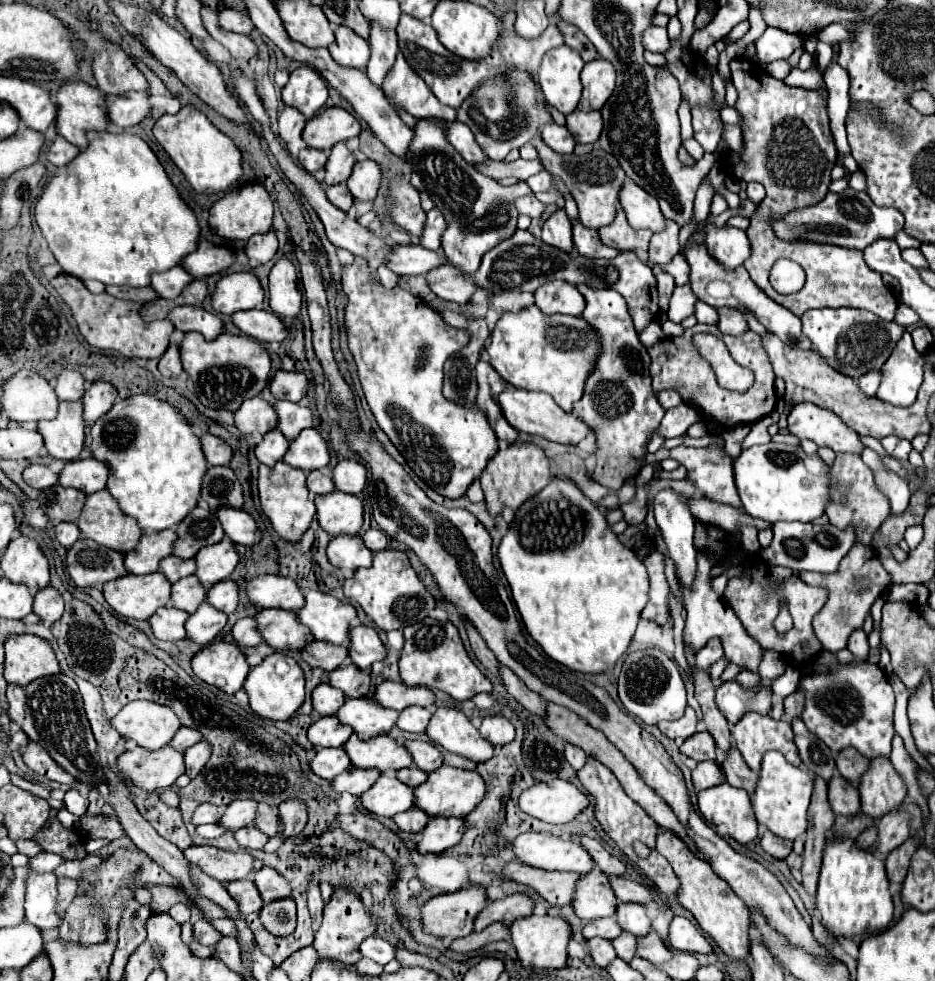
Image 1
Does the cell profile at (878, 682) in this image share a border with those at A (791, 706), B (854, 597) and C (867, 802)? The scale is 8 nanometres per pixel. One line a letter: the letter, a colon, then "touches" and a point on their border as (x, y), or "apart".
A: touches (803, 701)
B: touches (829, 651)
C: touches (879, 756)

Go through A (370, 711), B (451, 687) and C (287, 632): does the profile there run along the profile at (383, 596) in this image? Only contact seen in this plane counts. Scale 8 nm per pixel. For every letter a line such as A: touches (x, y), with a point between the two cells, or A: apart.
A: apart
B: touches (415, 622)
C: apart

